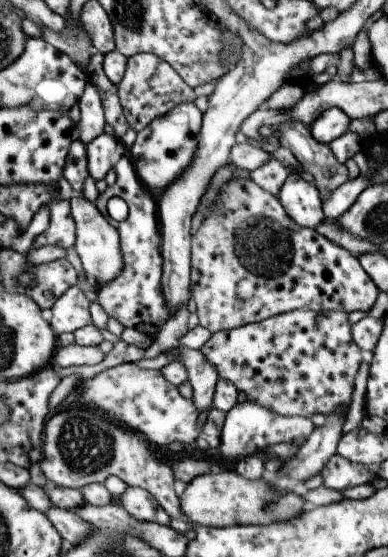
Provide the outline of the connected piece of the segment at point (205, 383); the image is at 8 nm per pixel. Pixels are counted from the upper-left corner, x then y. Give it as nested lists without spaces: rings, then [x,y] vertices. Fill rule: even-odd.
[[[179,346],[179,350],[181,350],[179,361],[187,366],[188,381],[193,389],[193,404],[198,414],[211,410],[214,390],[220,379],[217,370],[211,366],[211,362],[207,362],[205,356],[201,356],[199,350],[185,348],[185,346]]]

